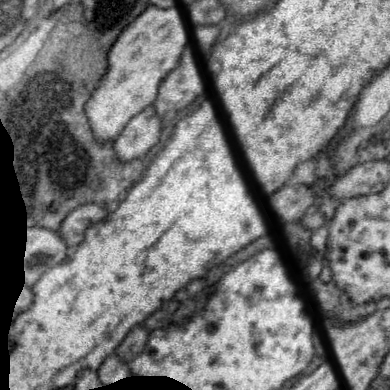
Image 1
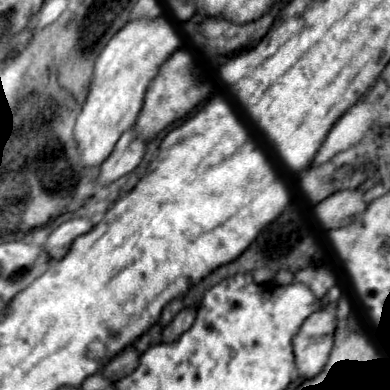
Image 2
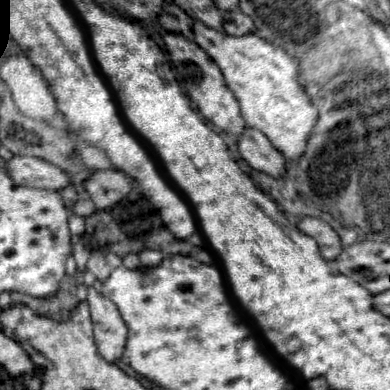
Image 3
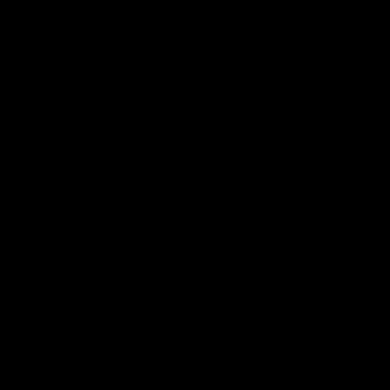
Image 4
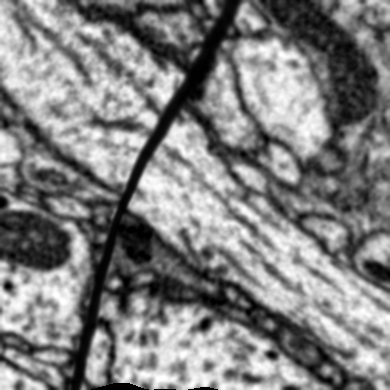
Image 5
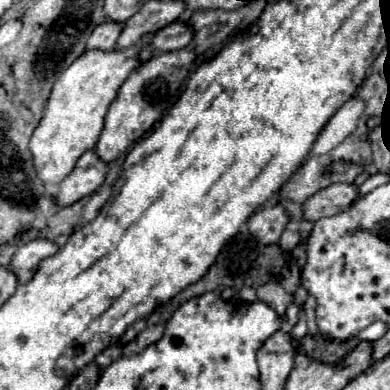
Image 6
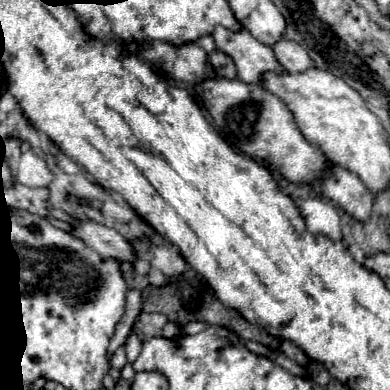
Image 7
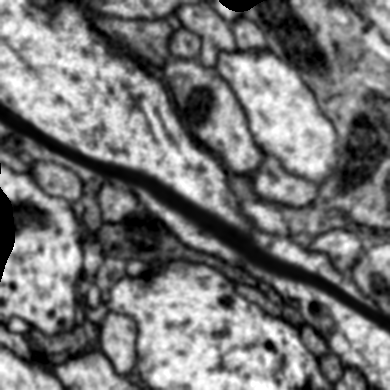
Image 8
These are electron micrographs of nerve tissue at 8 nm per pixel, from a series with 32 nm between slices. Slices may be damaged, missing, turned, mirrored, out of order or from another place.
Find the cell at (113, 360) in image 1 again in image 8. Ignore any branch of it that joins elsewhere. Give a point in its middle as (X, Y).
(330, 367)

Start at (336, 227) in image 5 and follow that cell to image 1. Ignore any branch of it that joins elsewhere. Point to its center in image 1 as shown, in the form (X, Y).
(77, 221)

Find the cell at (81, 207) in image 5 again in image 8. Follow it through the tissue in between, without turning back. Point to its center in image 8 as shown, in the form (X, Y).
(53, 179)

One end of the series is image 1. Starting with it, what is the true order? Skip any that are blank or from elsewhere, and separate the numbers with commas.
1, 3, 2, 6, 8, 7, 5

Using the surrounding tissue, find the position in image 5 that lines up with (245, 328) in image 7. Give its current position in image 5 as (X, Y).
(187, 275)

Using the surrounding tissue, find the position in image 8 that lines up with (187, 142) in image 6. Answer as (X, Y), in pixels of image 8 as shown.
(164, 161)

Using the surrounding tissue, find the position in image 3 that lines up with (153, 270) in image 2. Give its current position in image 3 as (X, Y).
(243, 273)

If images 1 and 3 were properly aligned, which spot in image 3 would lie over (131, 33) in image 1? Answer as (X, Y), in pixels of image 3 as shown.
(268, 53)

